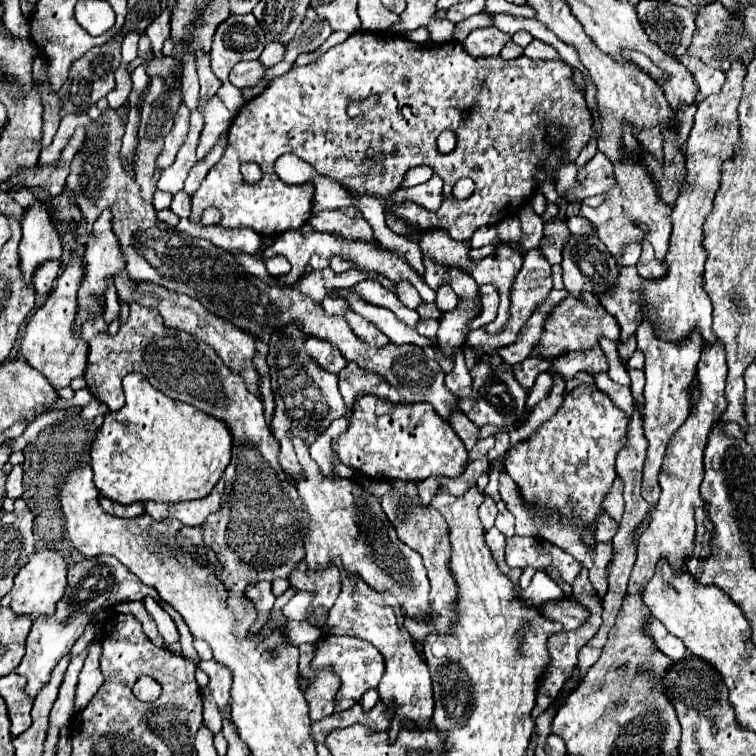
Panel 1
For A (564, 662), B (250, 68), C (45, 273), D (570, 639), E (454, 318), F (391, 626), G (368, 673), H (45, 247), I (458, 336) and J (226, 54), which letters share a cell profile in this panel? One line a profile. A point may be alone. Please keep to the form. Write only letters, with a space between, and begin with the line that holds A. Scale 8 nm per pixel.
A D
B
C
E I
F
G
H
J

